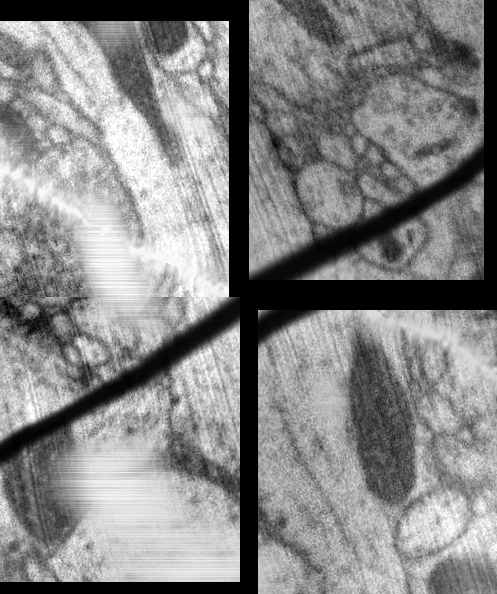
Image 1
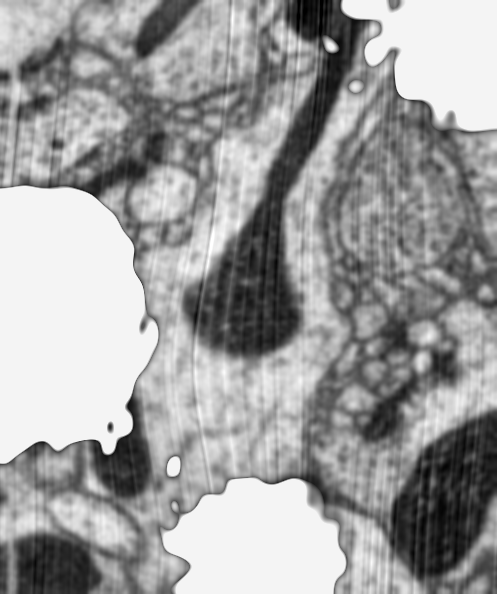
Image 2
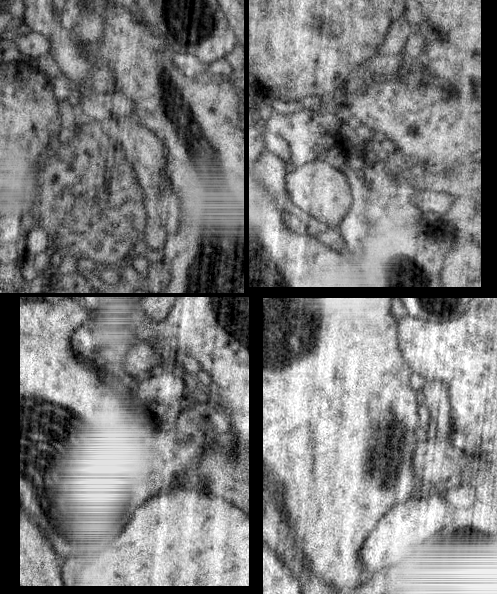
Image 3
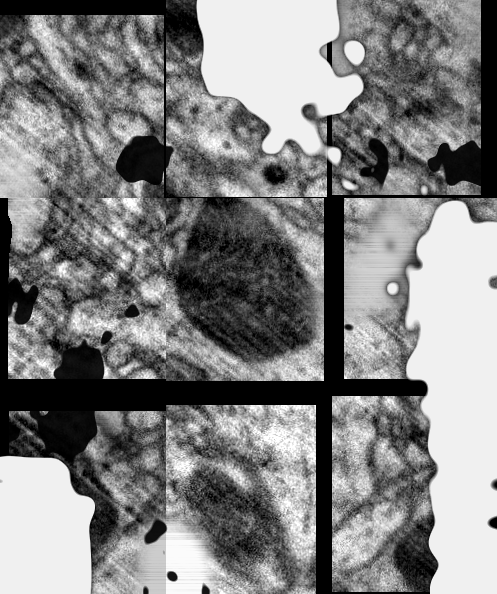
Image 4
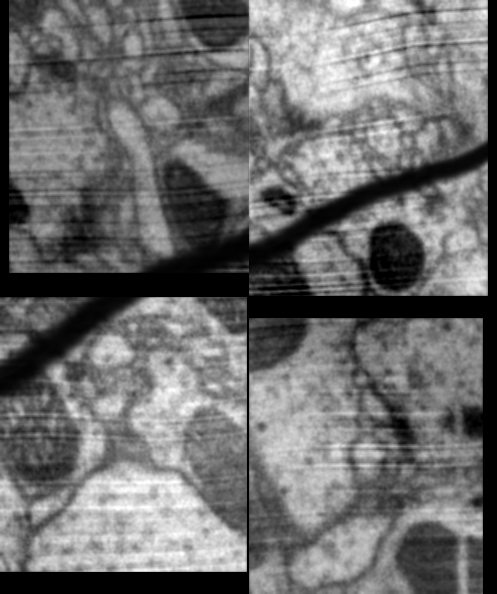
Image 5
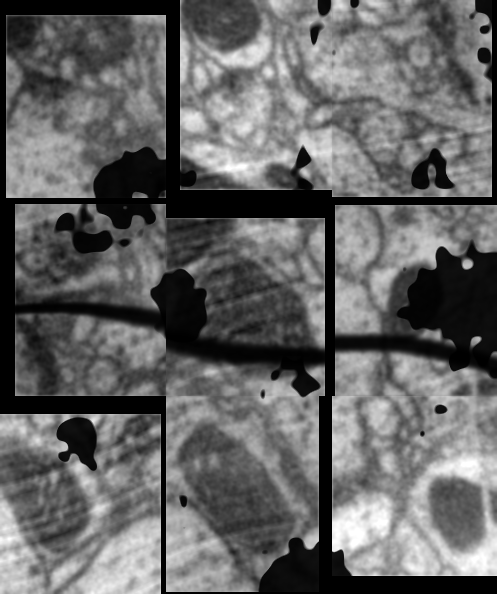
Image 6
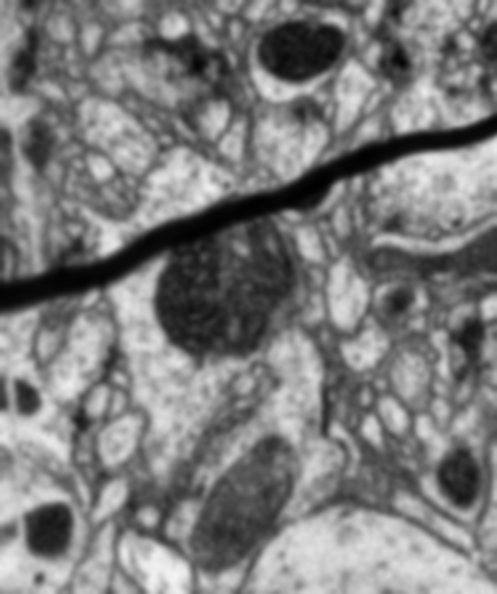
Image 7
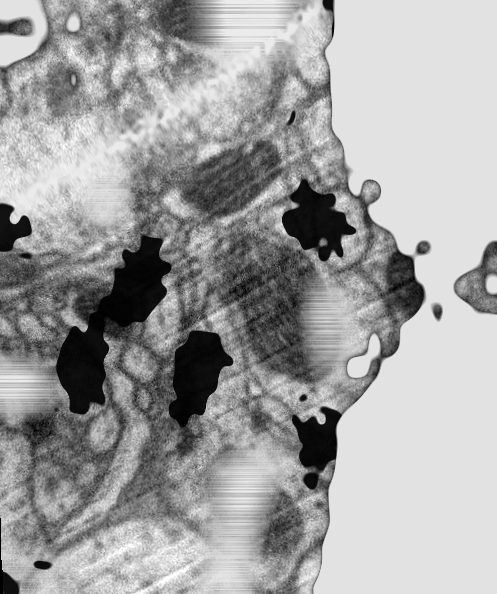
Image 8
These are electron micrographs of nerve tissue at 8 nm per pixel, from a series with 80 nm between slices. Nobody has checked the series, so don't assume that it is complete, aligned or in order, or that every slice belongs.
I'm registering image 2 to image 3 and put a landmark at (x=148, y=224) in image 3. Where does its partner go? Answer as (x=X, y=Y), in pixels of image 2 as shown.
(x=342, y=232)

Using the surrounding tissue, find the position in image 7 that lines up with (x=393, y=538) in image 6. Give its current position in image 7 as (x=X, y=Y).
(x=112, y=569)

